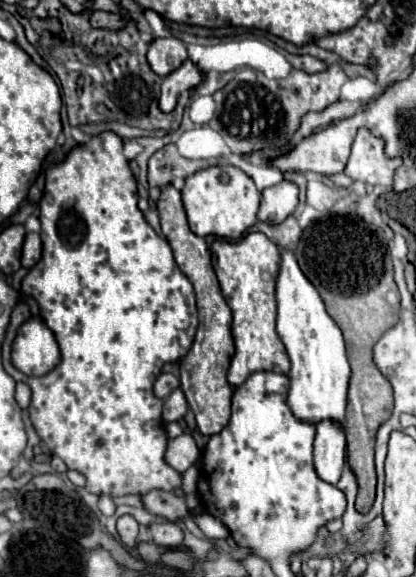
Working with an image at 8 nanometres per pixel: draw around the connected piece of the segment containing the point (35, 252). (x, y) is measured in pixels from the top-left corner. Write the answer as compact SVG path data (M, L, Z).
M29 232L25 236L25 244L23 244L23 256L21 256L21 264L25 268L31 268L39 262L41 258L41 252L43 252L43 244L41 244L41 238L39 234L35 232Z

